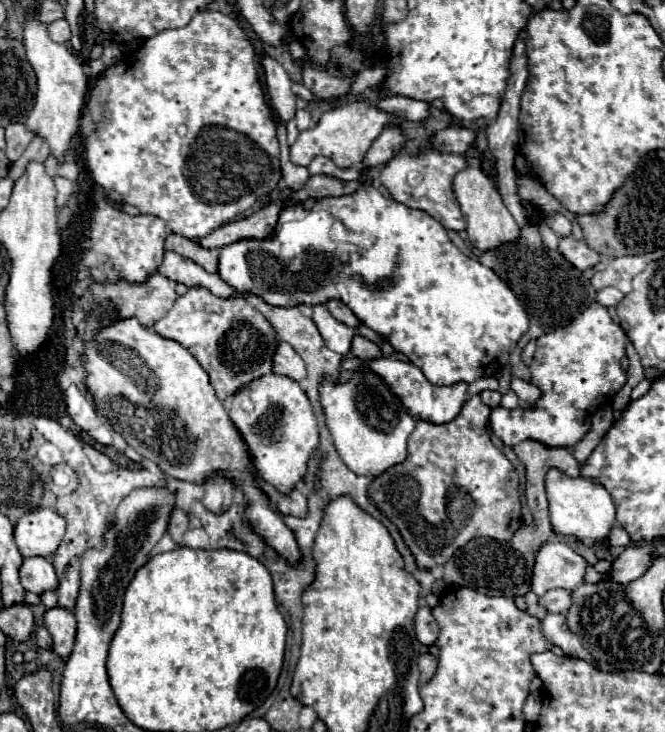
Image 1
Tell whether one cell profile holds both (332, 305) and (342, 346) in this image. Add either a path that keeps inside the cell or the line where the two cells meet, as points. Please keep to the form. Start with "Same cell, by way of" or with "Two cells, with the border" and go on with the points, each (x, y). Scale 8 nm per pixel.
Two cells, with the border (324, 304), (327, 310), (339, 322), (356, 329)

